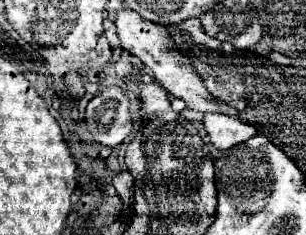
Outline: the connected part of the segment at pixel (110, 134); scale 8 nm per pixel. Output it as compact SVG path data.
M113 85L101 91L87 103L85 123L95 141L115 147L133 129L133 119L129 113L131 101L123 87Z

